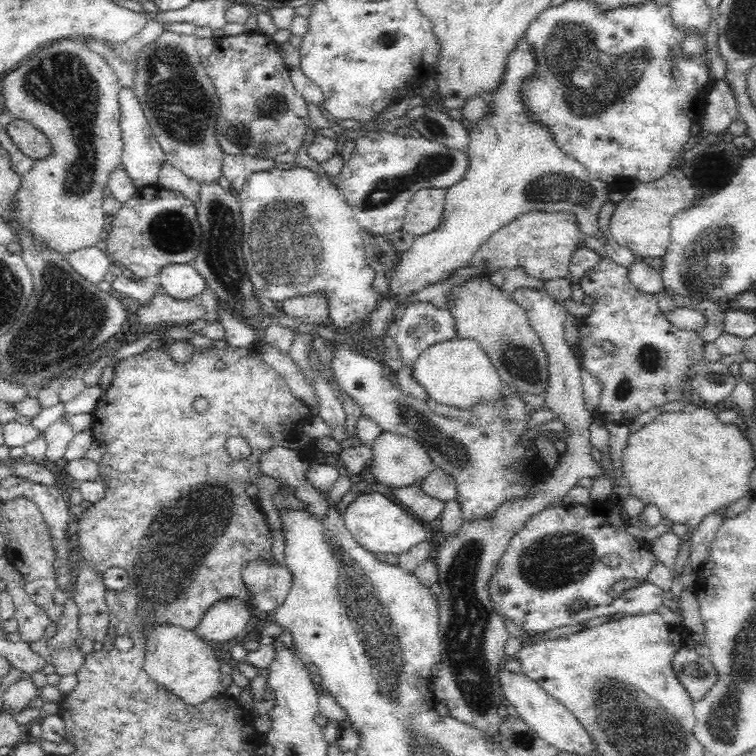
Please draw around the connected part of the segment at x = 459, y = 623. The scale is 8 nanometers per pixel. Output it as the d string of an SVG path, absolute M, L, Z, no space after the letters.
M516 288L513 299L525 310L530 326L537 331L542 348L546 353L546 370L549 386L545 390L545 405L566 425L567 449L544 485L538 485L520 500L508 501L498 506L492 516L482 522L462 522L460 529L450 533L437 556L438 583L442 593L438 597L438 636L441 642L442 670L437 676L430 676L428 689L437 702L450 708L450 716L475 726L478 730L496 735L502 722L498 707L504 700L499 684L498 670L504 658L504 647L510 638L502 618L494 612L488 595L488 578L494 572L498 558L504 554L512 536L519 532L535 514L542 510L562 505L563 498L580 479L597 479L604 474L590 454L589 425L593 413L586 411L583 402L581 368L576 356L564 339L564 322L568 312L562 302L556 300L544 288Z

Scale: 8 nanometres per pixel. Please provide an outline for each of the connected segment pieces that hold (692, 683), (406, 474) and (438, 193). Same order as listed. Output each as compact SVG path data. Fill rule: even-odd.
M686 646L679 649L673 654L670 666L694 702L702 700L717 682L717 670L709 659L698 655L695 649L688 649Z
M382 431L380 436L371 446L372 473L382 484L388 484L391 488L397 489L400 486L413 485L418 480L422 480L433 472L437 467L430 459L428 451L416 440L412 438Z
M430 187L418 190L407 207L403 231L421 237L440 226L447 189Z

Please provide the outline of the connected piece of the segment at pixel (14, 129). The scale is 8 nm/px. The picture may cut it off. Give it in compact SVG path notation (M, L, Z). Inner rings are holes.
M12 118L11 122L5 126L5 131L12 145L18 147L22 155L33 161L46 158L53 153L53 146L50 145L46 135L29 122Z

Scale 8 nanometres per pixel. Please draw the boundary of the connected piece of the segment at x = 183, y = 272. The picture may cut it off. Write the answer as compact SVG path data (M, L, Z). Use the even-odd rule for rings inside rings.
M192 263L164 266L156 277L158 288L176 300L198 300L207 288Z

